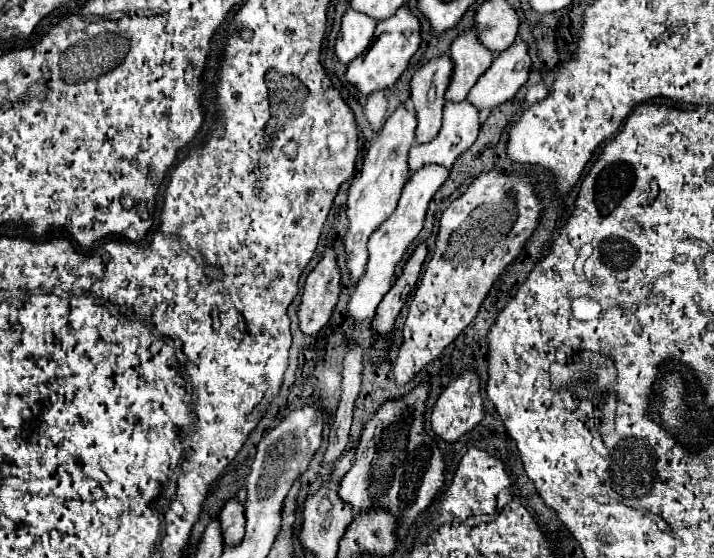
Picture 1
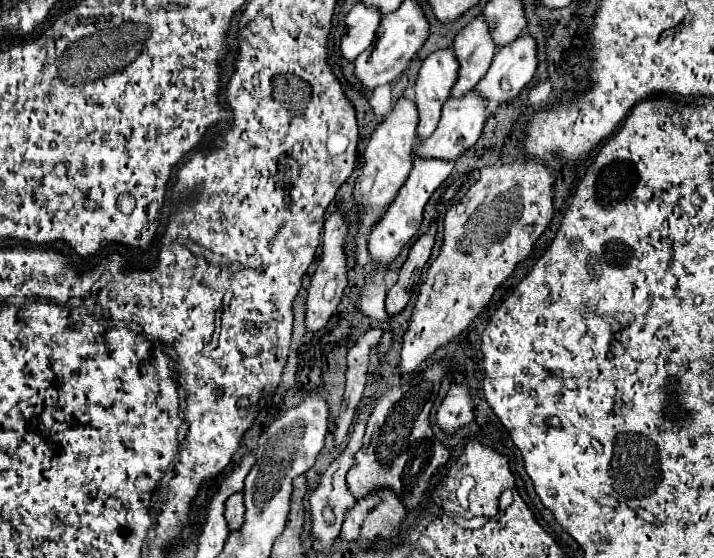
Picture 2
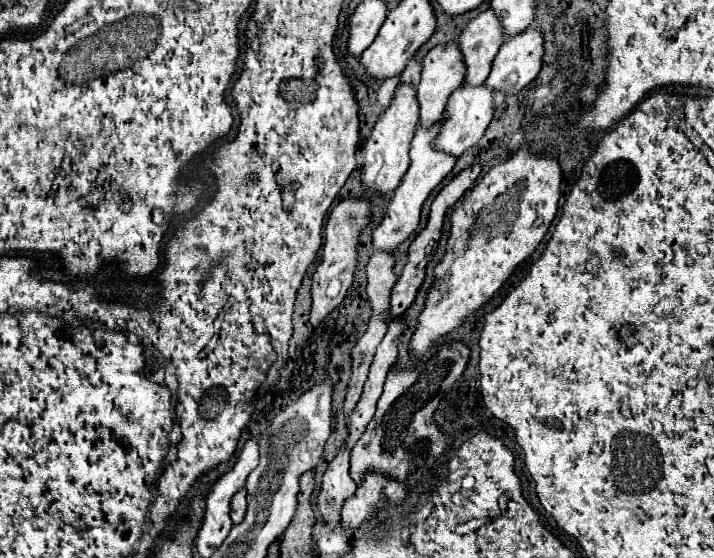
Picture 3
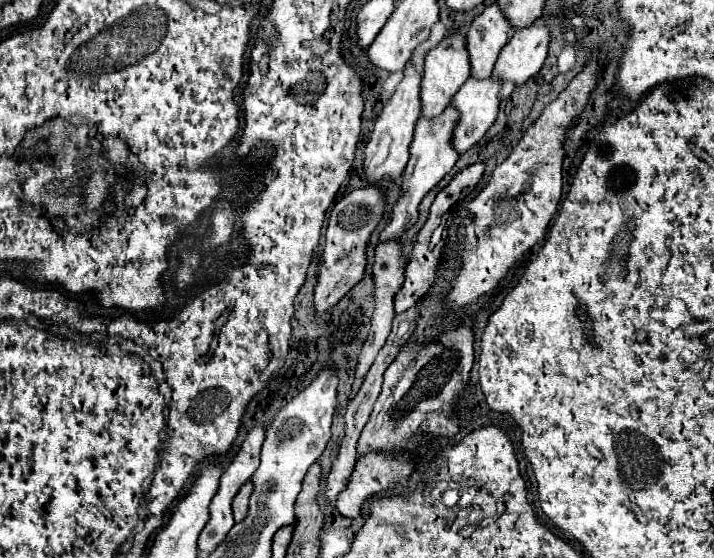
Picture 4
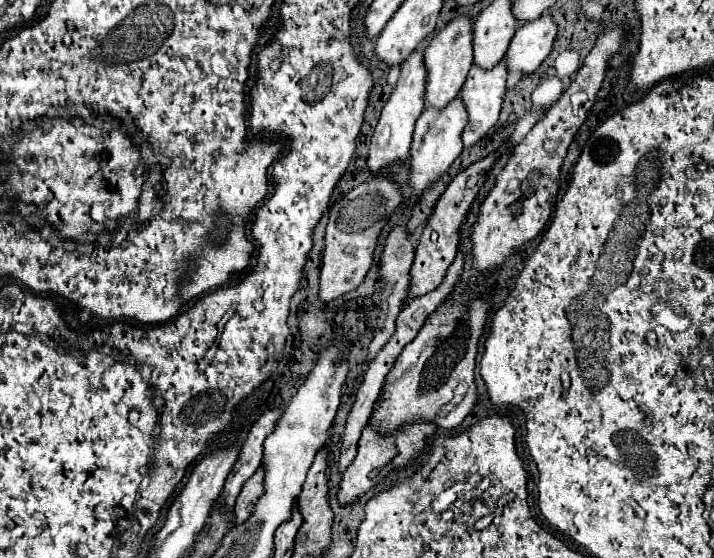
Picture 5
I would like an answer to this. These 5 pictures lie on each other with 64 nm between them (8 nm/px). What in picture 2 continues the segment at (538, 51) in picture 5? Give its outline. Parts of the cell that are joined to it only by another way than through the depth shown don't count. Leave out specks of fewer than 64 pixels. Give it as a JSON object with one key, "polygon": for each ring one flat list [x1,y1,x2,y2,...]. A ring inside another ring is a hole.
{"polygon":[[522,34,508,46,502,46,494,56,488,74,476,84,474,90,496,102,516,98,536,74,536,48,538,44,530,34]]}

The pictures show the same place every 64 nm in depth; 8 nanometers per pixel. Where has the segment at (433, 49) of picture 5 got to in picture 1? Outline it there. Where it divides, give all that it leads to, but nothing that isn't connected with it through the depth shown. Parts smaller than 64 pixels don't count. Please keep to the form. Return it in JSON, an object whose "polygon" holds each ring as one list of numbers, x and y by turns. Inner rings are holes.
{"polygon":[[448,56,432,58,412,76,410,96,418,118,416,140,420,144,430,142,440,130,444,94,450,78,452,78,452,60]]}

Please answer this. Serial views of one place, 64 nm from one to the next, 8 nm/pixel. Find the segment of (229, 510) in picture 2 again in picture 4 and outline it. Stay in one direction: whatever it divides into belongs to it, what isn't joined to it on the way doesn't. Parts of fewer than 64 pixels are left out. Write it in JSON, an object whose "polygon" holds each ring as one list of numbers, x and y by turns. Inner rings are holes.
{"polygon":[[248,480,248,482,240,488,240,492,236,494,236,498,234,498,234,502,232,502,234,522,242,522,242,520,246,518,246,514,248,514,248,500,250,500,250,496,252,496,252,482]]}

